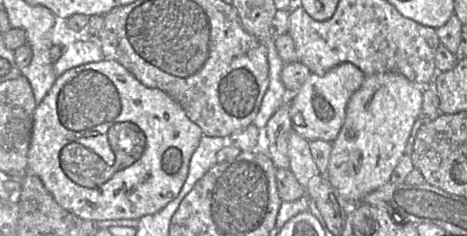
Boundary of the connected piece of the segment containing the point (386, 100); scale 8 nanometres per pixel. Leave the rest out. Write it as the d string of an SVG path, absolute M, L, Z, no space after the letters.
M386 72L365 76L361 86L347 103L344 123L332 142L326 174L328 181L342 199L362 203L368 193L390 182L391 174L405 152L413 125L419 118L422 101L421 86L401 74Z

